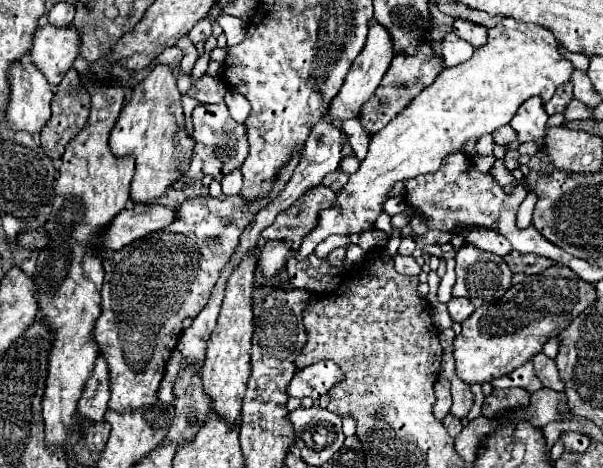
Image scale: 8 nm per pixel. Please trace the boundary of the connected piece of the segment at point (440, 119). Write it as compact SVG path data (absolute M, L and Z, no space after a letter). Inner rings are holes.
M507 17L497 27L489 29L487 35L487 43L479 47L469 61L445 67L433 85L425 87L401 115L393 117L369 139L367 157L361 161L357 173L353 173L347 185L337 191L335 203L319 213L317 225L303 237L297 251L281 239L265 241L257 247L255 279L259 285L275 287L279 283L277 275L285 269L285 263L291 257L299 261L307 259L313 255L315 247L333 233L353 235L373 229L375 219L381 215L383 205L397 183L439 171L443 159L453 151L463 151L469 139L481 139L507 125L523 101L533 95L549 101L557 87L571 79L573 63L559 53L555 39L549 39L545 27Z

